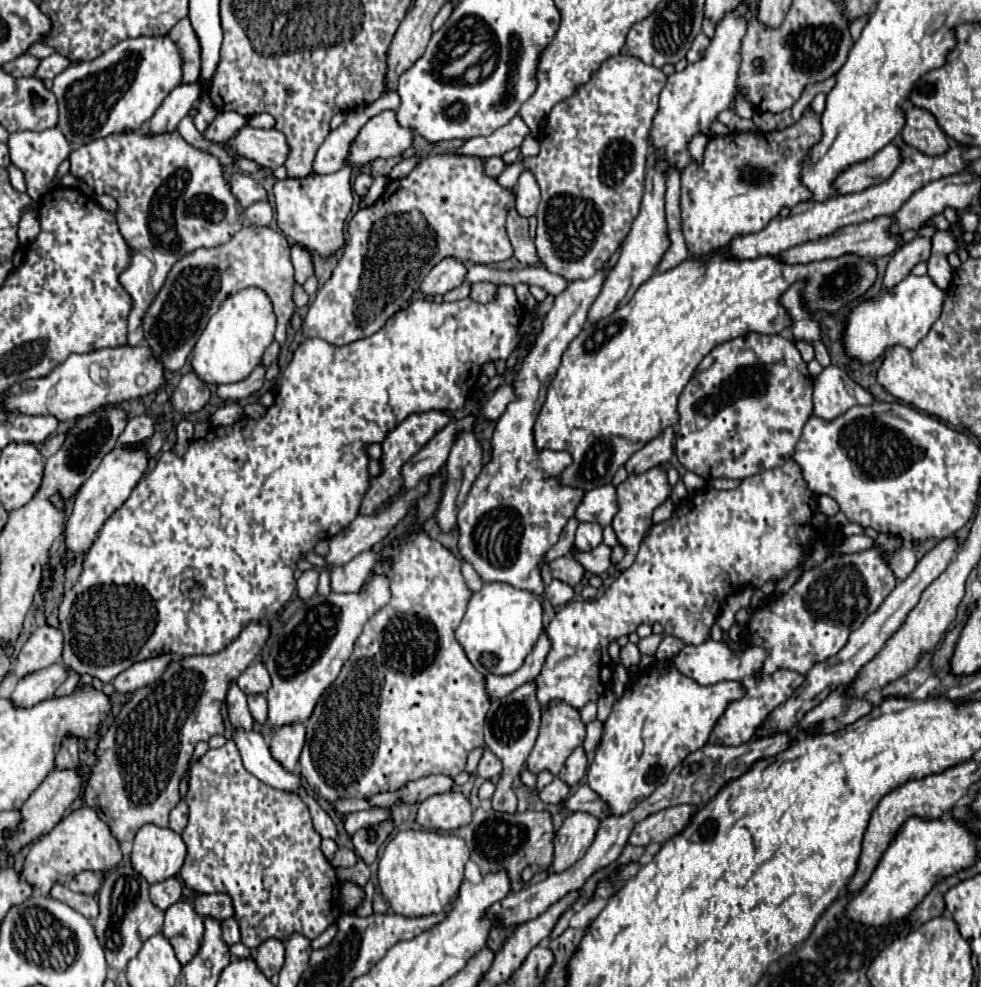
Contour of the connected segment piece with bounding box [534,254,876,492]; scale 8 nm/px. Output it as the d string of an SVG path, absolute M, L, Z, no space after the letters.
M854 254L812 262L810 266L786 266L778 262L776 256L746 262L726 262L726 258L710 258L710 262L684 260L664 274L654 274L638 288L626 306L608 318L598 322L588 320L562 354L562 362L548 384L546 400L534 424L534 442L540 452L546 448L556 452L566 450L572 456L572 464L558 476L560 484L590 492L600 482L612 482L616 470L662 432L662 418L668 418L672 424L678 422L678 398L706 354L746 332L780 334L790 326L790 316L778 306L778 298L798 280L808 280L804 302L810 312L836 312L864 298L876 280L876 268Z

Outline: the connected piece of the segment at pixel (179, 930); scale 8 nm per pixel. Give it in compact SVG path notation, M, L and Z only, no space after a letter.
M176 902L166 910L164 936L174 946L180 964L188 964L200 950L204 938L204 920L188 902Z

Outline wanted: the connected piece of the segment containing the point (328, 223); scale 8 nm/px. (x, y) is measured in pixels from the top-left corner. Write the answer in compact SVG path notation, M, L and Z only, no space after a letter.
M344 166L334 174L310 174L306 178L286 178L274 184L278 228L292 242L318 254L322 260L334 256L336 250L344 248L344 224L352 210L354 194L350 186L352 168Z

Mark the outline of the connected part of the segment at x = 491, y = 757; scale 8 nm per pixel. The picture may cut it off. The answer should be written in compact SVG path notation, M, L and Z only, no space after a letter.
M484 748L484 754L482 754L482 760L478 764L478 776L490 780L494 776L498 776L502 772L502 762L500 758L490 750L490 748Z

